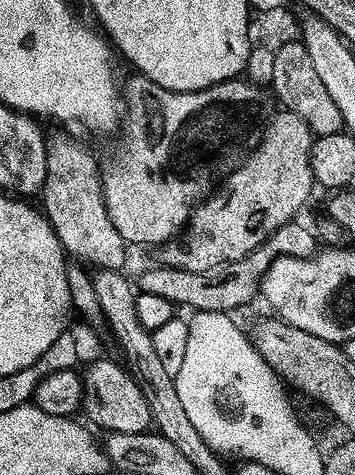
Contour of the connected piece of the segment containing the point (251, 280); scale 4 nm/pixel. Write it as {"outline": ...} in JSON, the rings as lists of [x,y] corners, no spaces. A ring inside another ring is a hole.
{"outline":[[[233,264],[227,269],[207,270],[206,272],[186,272],[172,266],[161,265],[160,270],[148,270],[140,278],[139,289],[154,296],[162,296],[177,307],[189,306],[189,311],[222,310],[236,312],[252,297],[258,294],[257,275],[243,274],[239,265]]]}

